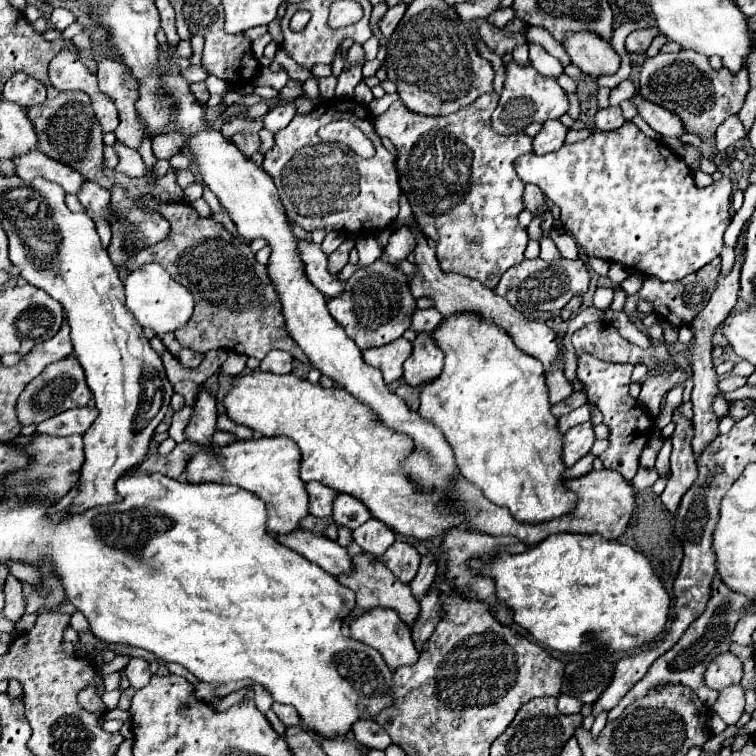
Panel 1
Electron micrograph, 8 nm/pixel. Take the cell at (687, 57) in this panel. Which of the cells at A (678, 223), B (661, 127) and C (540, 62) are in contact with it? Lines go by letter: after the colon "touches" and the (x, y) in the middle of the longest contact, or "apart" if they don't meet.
A: apart
B: touches (665, 108)
C: apart

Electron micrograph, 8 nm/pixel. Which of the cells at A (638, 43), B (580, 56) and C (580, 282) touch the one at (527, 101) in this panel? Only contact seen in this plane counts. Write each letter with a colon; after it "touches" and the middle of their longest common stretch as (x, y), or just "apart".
A: apart
B: apart
C: apart

